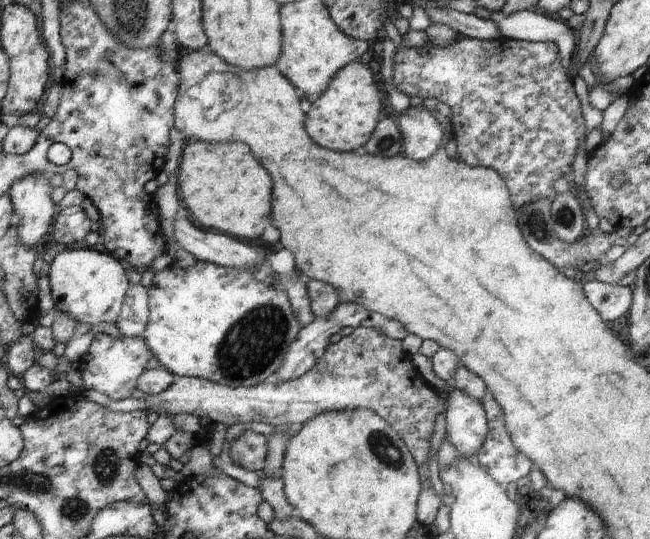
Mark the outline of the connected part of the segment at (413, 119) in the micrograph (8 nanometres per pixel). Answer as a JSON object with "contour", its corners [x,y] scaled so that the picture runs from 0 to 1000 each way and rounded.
{"contour":[[[648,193],[632,197],[612,215],[623,252],[623,286],[640,297],[662,297],[683,271],[686,254],[683,234],[677,230],[671,208]]]}

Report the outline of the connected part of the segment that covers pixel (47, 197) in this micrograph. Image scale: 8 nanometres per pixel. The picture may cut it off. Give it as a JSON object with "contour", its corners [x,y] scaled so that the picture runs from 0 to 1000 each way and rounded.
{"contour":[[[46,323],[28,334],[14,360],[22,371],[31,453],[55,460],[83,423],[92,380],[80,371],[83,345],[68,323]]]}

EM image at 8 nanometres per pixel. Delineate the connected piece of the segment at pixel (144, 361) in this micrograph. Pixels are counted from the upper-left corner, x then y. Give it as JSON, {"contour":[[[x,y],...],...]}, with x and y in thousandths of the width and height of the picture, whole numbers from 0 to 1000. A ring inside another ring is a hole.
{"contour":[[[162,616],[151,618],[145,623],[135,653],[122,668],[129,716],[135,724],[143,722],[163,731],[172,742],[205,738],[206,724],[214,720],[214,705],[228,686],[225,679],[237,660],[222,625],[203,627],[186,618],[186,625],[180,627]]]}

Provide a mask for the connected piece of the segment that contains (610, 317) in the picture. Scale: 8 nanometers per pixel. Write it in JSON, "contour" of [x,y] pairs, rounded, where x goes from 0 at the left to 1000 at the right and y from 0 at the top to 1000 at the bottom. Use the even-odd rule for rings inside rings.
{"contour":[[[906,519],[897,529],[897,540],[905,560],[937,603],[958,590],[969,575],[974,545],[969,532]]]}

